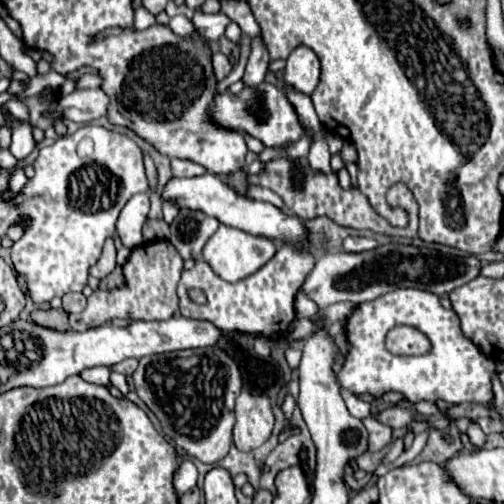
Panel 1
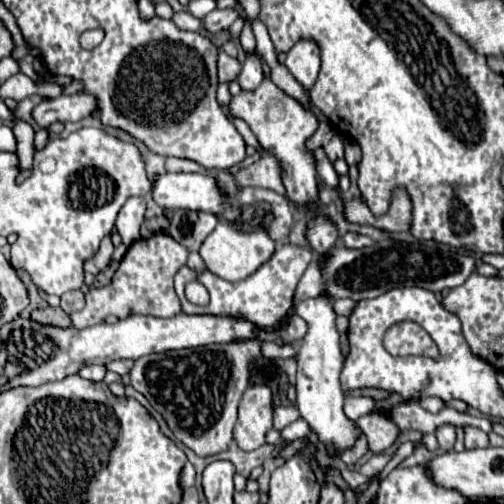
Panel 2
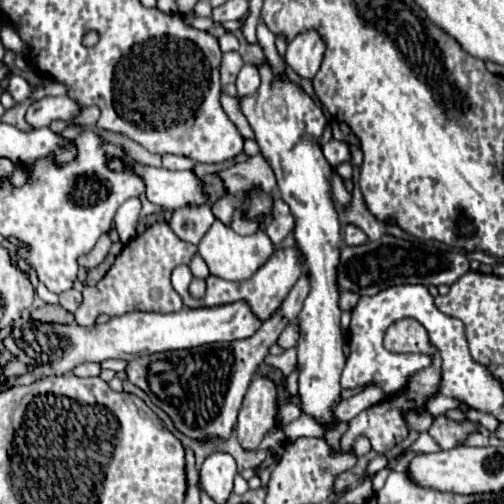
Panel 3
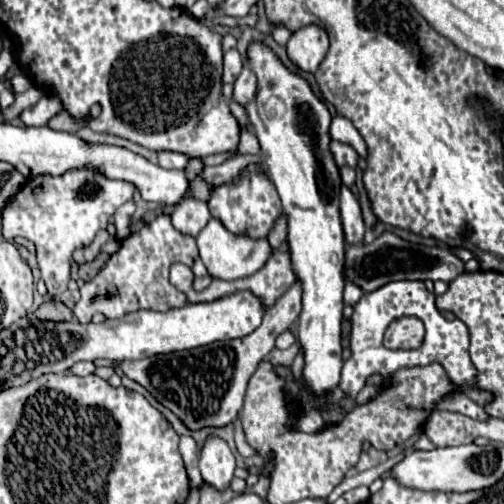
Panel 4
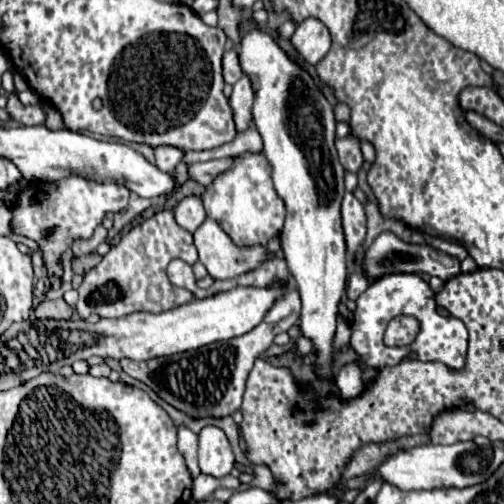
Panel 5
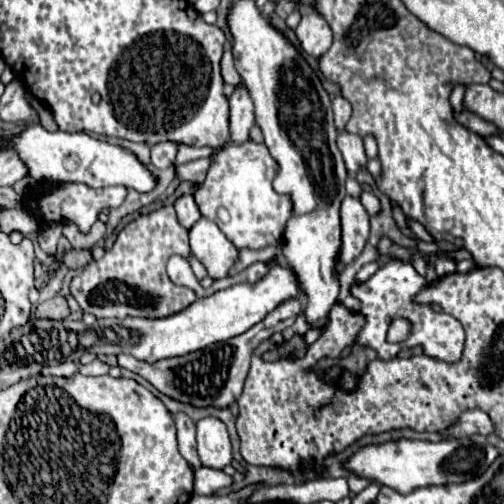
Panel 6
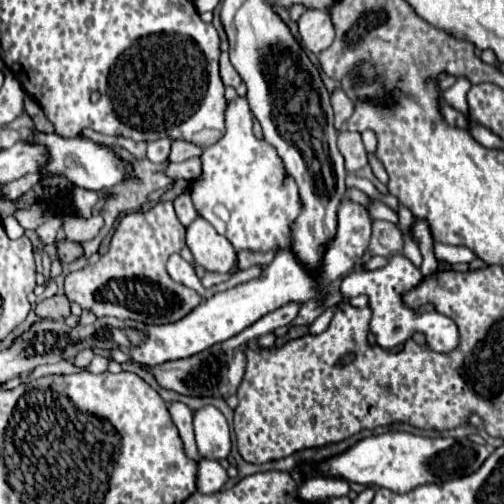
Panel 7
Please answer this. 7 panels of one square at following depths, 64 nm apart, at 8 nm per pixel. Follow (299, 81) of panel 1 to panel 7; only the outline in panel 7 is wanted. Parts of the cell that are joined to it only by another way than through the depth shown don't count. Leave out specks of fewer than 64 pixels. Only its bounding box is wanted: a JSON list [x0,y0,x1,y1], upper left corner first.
[298,8,334,54]

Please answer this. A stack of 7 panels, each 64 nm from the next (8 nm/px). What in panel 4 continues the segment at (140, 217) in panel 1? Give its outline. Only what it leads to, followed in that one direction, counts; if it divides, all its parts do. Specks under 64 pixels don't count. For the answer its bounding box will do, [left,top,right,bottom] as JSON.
[114,202,134,240]

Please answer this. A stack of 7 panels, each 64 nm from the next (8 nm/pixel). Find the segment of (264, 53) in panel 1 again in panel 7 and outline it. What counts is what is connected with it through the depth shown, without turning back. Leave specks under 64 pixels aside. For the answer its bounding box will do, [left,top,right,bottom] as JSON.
[190,98,302,250]

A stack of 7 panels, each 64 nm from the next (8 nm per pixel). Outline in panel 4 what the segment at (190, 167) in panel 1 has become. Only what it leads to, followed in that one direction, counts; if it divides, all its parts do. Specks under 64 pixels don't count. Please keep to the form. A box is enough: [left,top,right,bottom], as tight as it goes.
[158,150,188,170]

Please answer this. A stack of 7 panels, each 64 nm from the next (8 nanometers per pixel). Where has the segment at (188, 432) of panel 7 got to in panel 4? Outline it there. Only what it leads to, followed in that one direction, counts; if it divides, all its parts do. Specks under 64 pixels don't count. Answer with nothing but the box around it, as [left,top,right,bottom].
[180,436,202,494]

